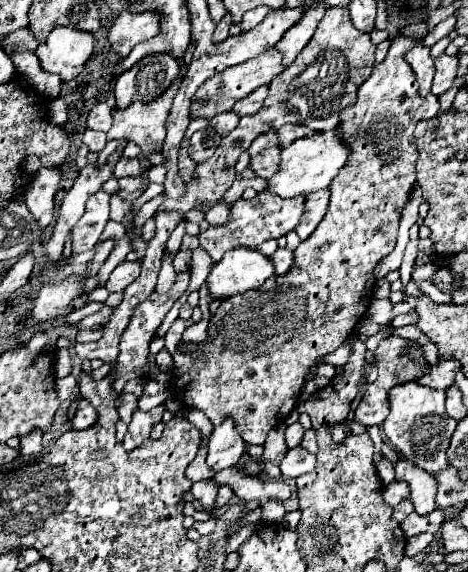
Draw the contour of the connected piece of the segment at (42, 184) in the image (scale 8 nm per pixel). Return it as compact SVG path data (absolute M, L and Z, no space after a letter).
M39 169L37 177L29 183L25 193L25 203L41 227L53 223L55 213L55 195L61 189L61 171L59 169Z

